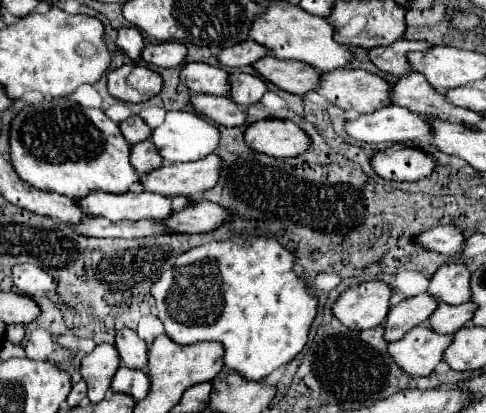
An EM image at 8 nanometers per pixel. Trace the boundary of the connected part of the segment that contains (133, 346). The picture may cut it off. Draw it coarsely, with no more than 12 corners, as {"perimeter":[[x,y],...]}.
{"perimeter":[[135,331],[115,335],[125,367],[145,369],[147,343]]}

